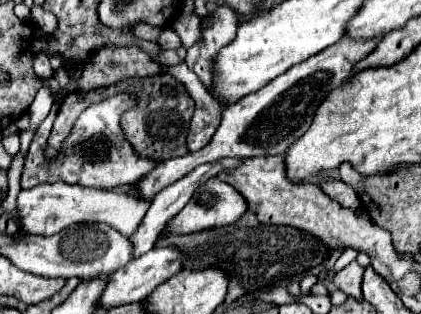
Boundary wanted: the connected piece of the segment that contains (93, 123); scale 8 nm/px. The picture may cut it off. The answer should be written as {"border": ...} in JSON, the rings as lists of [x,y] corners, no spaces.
{"border":[[[119,93],[97,105],[91,105],[77,119],[71,135],[63,143],[59,157],[55,161],[47,161],[43,157],[43,149],[45,149],[45,141],[49,137],[51,125],[59,109],[55,103],[51,113],[47,115],[47,119],[39,125],[35,133],[35,139],[31,143],[31,151],[27,153],[25,169],[21,175],[21,187],[31,189],[39,183],[55,183],[55,181],[63,181],[69,185],[95,187],[95,189],[113,189],[117,185],[133,185],[139,177],[143,177],[147,171],[153,169],[155,161],[147,161],[147,157],[139,157],[137,153],[133,153],[131,145],[123,141],[123,131],[119,129],[119,117],[123,111],[131,107],[135,107],[135,101],[127,97],[127,93]]]}

